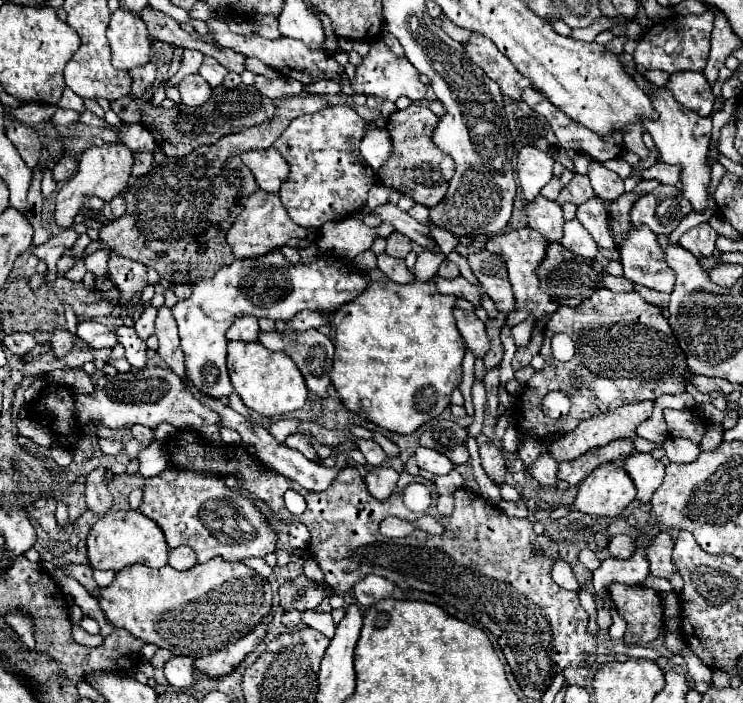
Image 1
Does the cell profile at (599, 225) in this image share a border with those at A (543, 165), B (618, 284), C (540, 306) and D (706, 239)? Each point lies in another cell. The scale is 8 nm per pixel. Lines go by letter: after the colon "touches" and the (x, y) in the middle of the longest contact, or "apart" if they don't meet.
A: apart
B: apart
C: apart
D: apart

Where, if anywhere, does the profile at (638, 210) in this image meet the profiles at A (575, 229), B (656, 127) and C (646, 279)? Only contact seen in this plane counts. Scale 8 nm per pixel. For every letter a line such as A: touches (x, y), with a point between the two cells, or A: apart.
A: apart
B: touches (684, 197)
C: touches (645, 227)

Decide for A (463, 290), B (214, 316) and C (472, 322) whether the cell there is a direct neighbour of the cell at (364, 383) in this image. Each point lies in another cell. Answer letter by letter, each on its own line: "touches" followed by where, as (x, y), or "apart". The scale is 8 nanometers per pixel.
A: touches (441, 292)
B: touches (349, 300)
C: touches (457, 328)

